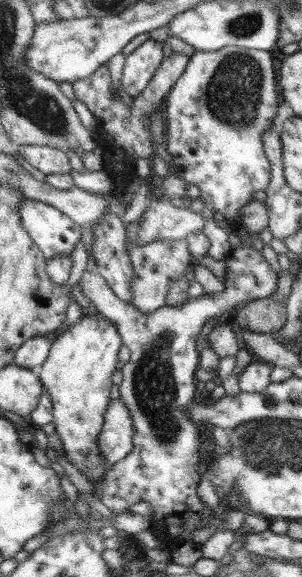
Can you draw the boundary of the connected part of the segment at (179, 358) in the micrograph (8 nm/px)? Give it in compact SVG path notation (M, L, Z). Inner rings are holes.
M241 245L232 248L231 254L225 260L227 265L225 288L218 293L204 293L199 297L191 297L177 306L163 305L151 314L143 314L132 303L121 300L113 289L106 283L101 275L89 273L85 270L83 278L79 282L84 295L95 305L106 320L108 320L120 334L122 344L131 351L130 358L125 362L120 372L119 390L120 399L131 413L134 426L133 450L120 462L109 466L104 472L101 481L92 483L93 495L99 499L115 515L130 511L130 506L143 501L150 504L150 512L153 533L160 538L160 543L165 542L169 550L173 550L177 544L194 542L193 534L211 523L213 510L206 508L197 496L197 488L201 481L206 466L199 458L199 429L189 419L183 410L194 399L196 390L196 371L200 361L200 352L197 351L197 342L201 328L209 320L218 318L227 310L236 311L240 306L257 298L271 297L277 290L278 276L269 266L265 258L251 245ZM175 526L179 528L179 535L171 537L167 530Z

